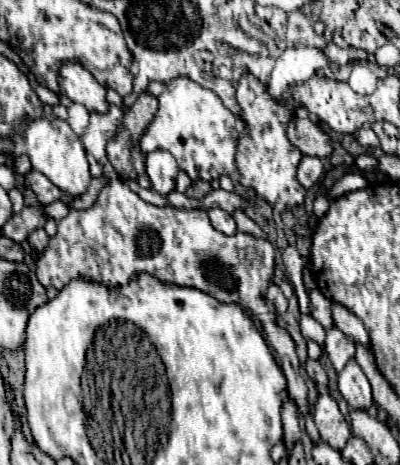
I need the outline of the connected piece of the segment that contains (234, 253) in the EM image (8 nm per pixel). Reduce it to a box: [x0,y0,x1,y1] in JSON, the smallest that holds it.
[36,178,312,416]

